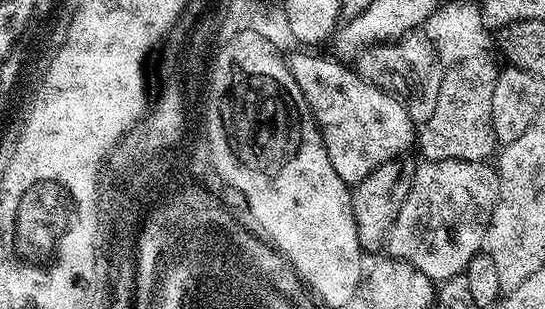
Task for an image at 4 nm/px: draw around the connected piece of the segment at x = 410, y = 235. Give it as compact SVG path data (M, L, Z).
M442 160L441 162L421 161L416 167L416 175L410 184L410 194L398 220L394 220L392 230L386 239L386 250L400 262L409 262L427 278L443 280L455 274L464 274L468 261L481 253L488 236L488 221L496 203L498 174L488 167L487 161L467 162L466 160Z

